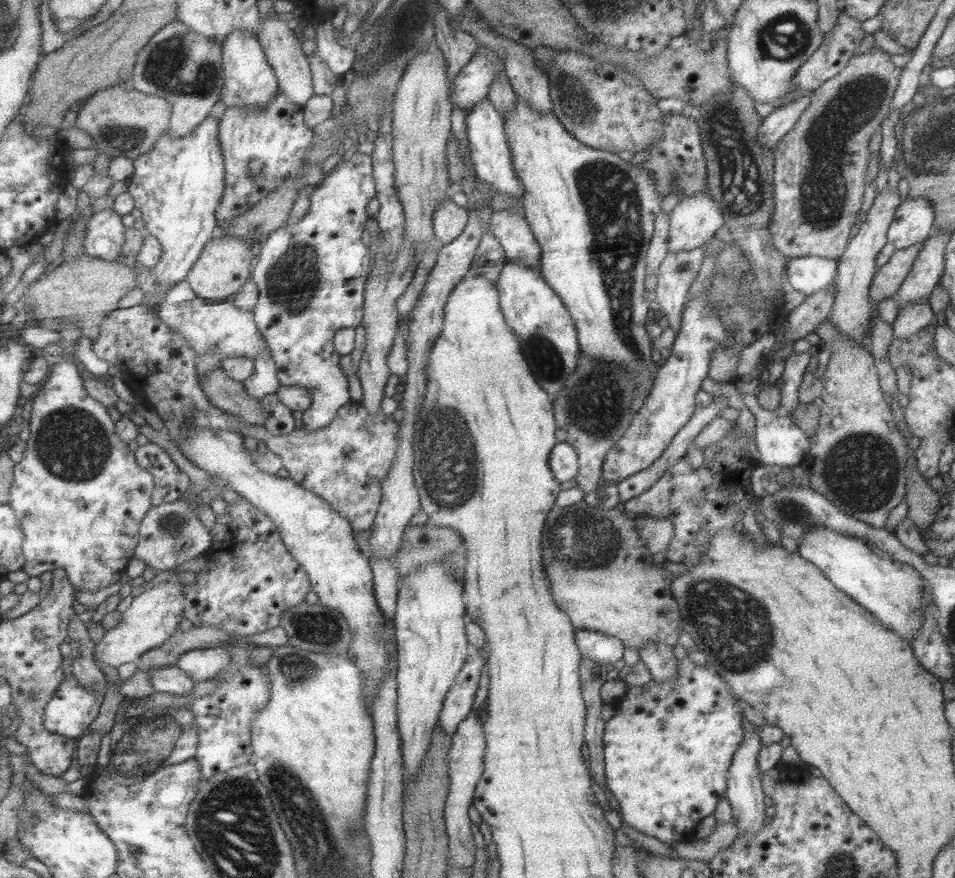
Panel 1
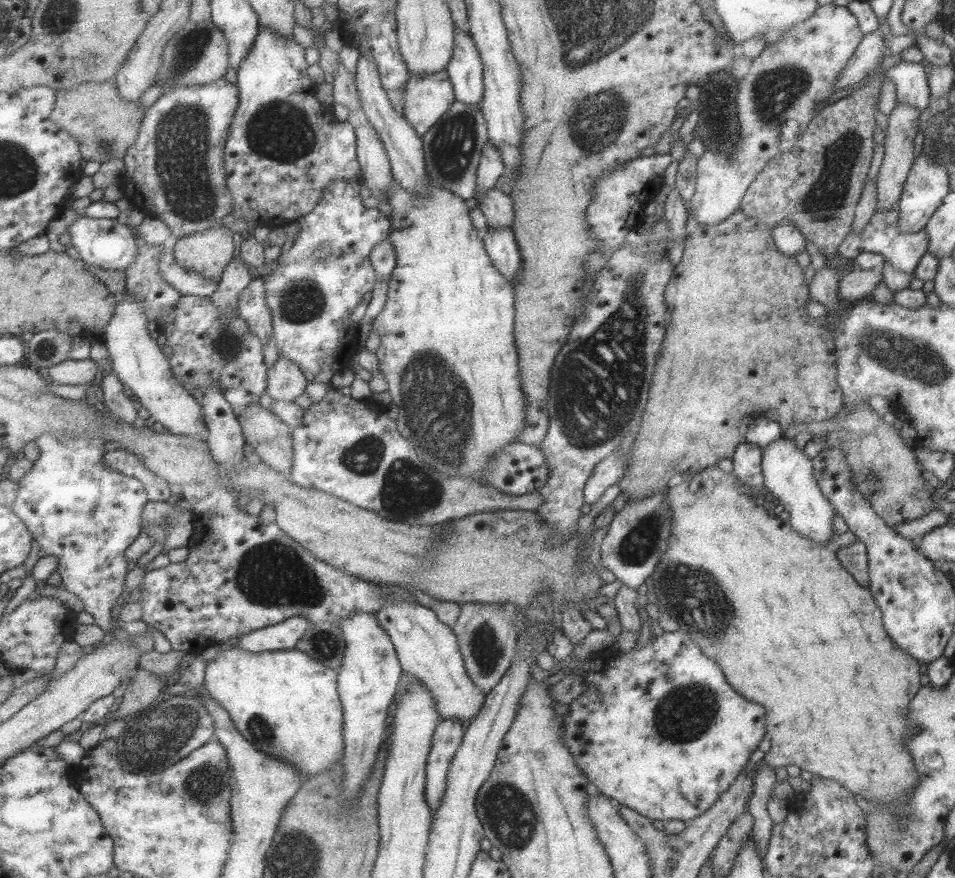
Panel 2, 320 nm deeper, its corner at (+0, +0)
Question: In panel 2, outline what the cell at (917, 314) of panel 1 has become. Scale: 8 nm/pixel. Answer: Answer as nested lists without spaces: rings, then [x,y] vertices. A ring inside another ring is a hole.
[[[895,203],[890,211],[880,211],[874,209],[869,222],[865,223],[864,227],[860,228],[860,231],[854,233],[849,231],[845,238],[837,245],[836,251],[845,258],[853,259],[860,252],[874,252],[875,254],[881,254],[884,258],[884,262],[889,262],[891,266],[897,268],[899,271],[905,272],[905,274],[911,274],[913,278],[913,270],[917,266],[917,262],[921,255],[928,248],[928,236],[926,230],[919,229],[918,231],[911,231],[910,233],[904,233],[899,230],[898,227],[898,204]]]

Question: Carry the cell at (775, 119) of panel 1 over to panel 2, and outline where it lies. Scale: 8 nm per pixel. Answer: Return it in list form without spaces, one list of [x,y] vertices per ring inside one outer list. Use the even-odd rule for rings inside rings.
[[[873,31],[861,37],[854,53],[849,57],[847,65],[843,67],[843,71],[837,77],[834,90],[832,90],[831,102],[841,98],[841,96],[837,96],[837,90],[859,82],[868,72],[873,71],[873,67],[879,65],[879,61],[885,55],[885,46],[887,46],[882,37],[883,31]]]

